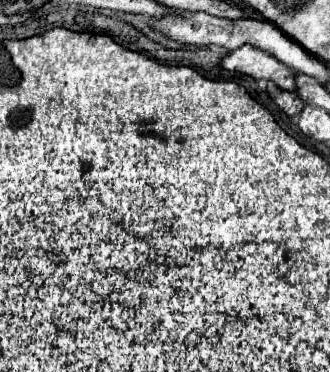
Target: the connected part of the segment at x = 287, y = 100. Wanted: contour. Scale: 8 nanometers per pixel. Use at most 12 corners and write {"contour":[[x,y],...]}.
{"contour":[[267,84],[269,96],[287,114],[295,116],[305,108],[297,92]]}

